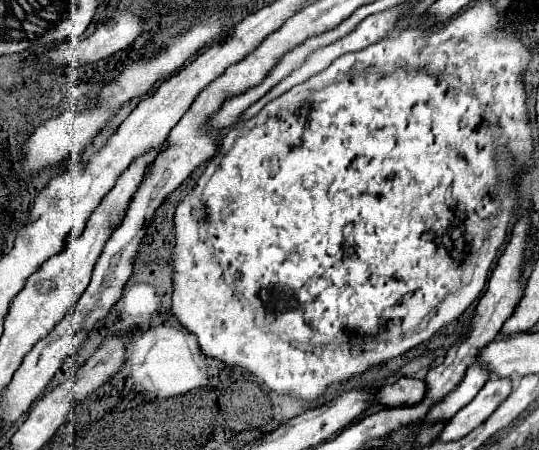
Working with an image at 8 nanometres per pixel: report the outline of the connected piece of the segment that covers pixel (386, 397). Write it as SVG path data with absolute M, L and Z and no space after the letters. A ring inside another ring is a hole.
M400 377L378 391L378 403L386 407L412 407L426 395L426 383L414 377Z

